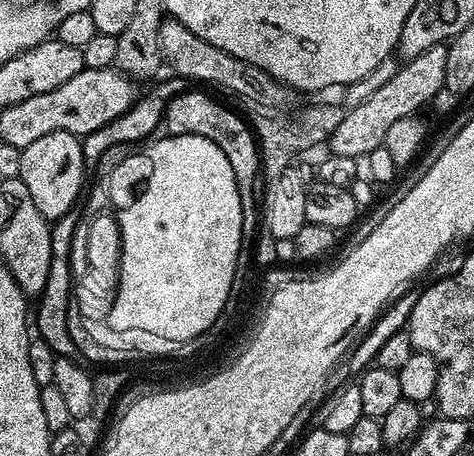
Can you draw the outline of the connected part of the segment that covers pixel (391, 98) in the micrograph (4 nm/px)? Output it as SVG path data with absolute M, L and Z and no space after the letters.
M440 43L427 49L427 53L419 53L419 57L404 60L391 77L391 81L375 89L375 93L371 93L367 101L352 104L346 110L343 121L336 126L328 139L328 150L339 157L361 161L373 150L383 147L384 137L395 121L400 121L408 115L417 115L421 111L420 107L428 108L436 93L445 87L448 52L448 46Z

